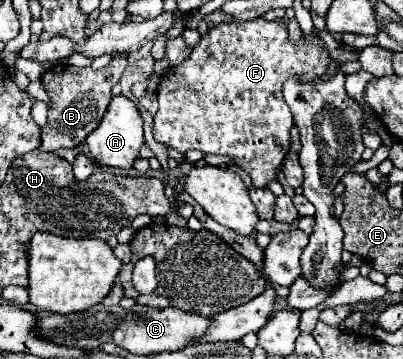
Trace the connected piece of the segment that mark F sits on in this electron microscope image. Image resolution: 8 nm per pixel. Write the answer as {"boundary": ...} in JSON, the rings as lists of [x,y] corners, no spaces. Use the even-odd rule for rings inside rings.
{"boundary":[[[258,17],[250,23],[216,25],[200,39],[188,59],[162,75],[156,91],[160,109],[154,115],[154,139],[180,153],[198,149],[206,155],[228,155],[252,177],[254,187],[266,187],[268,181],[276,179],[276,171],[282,167],[290,149],[292,115],[282,97],[284,81],[296,77],[306,83],[310,79],[306,73],[314,73],[314,79],[318,79],[326,73],[330,61],[330,53],[318,35],[304,35],[302,41],[290,43],[288,27],[282,19],[266,21],[264,17]]]}

